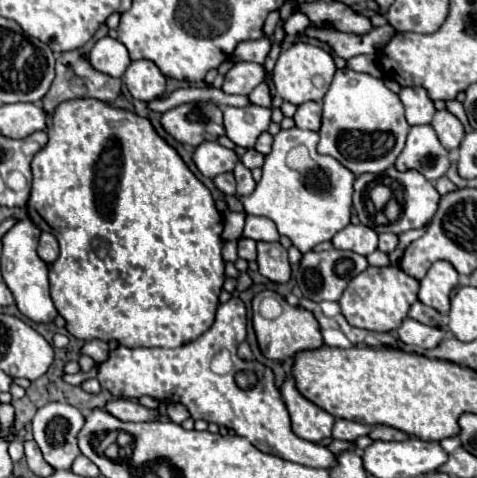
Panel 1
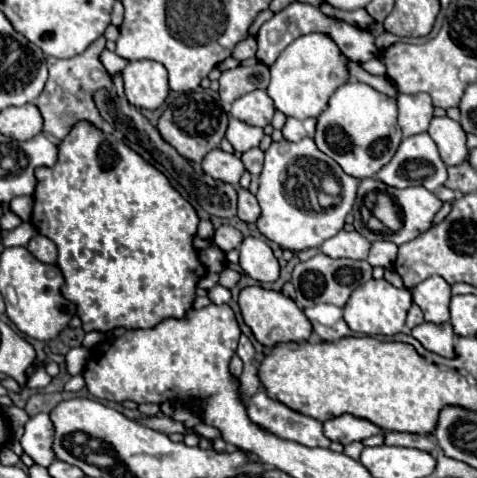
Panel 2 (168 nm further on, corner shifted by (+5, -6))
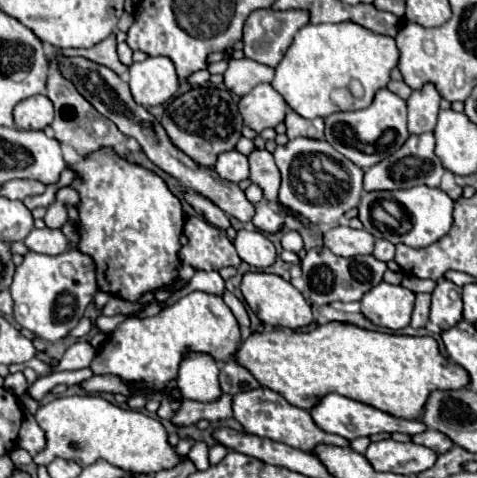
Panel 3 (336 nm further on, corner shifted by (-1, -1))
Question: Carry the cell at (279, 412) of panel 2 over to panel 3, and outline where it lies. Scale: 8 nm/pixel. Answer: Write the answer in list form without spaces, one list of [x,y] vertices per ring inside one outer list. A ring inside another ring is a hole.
[[[257,387],[255,391],[245,391],[245,393],[235,395],[233,413],[235,413],[235,419],[245,427],[247,433],[253,433],[257,437],[267,437],[271,441],[279,441],[279,443],[285,443],[285,445],[301,449],[301,451],[313,451],[313,447],[317,443],[331,443],[331,445],[341,445],[341,447],[349,445],[347,439],[343,439],[339,435],[329,435],[323,429],[319,429],[317,423],[311,419],[309,411],[289,405],[279,393],[275,393],[267,387]]]

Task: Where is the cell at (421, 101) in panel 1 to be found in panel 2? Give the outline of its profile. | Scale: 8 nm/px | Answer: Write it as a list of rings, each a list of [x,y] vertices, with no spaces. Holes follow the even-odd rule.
[[[425,92],[419,94],[397,94],[399,104],[399,128],[403,136],[415,136],[427,132],[433,118],[431,96]]]

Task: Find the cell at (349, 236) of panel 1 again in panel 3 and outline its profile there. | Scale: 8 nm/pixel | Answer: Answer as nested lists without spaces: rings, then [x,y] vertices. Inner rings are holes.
[[[333,227],[323,237],[325,237],[325,247],[329,247],[335,255],[341,255],[341,257],[373,253],[375,239],[365,229],[359,231],[351,227]]]

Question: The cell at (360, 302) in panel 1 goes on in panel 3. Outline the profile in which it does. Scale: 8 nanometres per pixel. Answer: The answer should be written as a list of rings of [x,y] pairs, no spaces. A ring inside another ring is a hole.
[[[381,281],[367,295],[363,295],[361,313],[379,327],[385,329],[403,329],[411,321],[411,311],[415,303],[415,293],[401,287]]]

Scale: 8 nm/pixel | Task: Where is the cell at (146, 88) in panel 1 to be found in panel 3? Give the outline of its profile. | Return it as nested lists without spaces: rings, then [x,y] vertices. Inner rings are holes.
[[[147,57],[129,67],[129,87],[135,101],[143,107],[165,103],[177,92],[179,79],[169,57]]]

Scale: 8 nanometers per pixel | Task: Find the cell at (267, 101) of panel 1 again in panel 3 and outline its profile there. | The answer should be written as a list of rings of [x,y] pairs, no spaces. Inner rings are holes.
[[[261,83],[251,93],[241,97],[239,113],[247,127],[261,133],[263,129],[275,127],[285,119],[287,103],[271,85]]]

